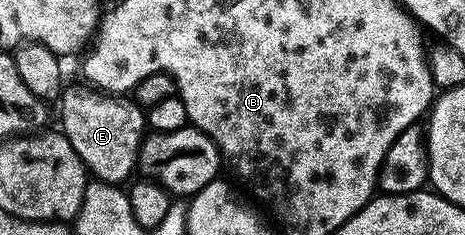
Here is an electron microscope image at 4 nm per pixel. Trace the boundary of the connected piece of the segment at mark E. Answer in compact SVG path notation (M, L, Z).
M73 87L60 96L60 130L71 141L75 153L85 162L85 170L94 180L121 185L138 166L141 141L147 134L147 115L136 102L96 89L80 91Z

